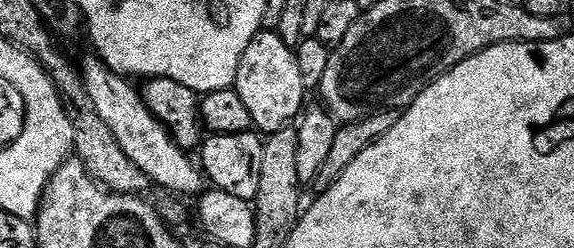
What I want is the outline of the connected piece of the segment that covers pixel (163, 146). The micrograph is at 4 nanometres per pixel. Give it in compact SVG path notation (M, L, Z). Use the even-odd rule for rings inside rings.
M89 52L82 62L79 62L81 71L81 79L85 82L87 88L87 96L91 96L92 102L95 104L95 112L99 112L100 118L107 123L107 128L111 128L111 132L115 135L115 140L119 140L119 148L123 148L123 152L127 152L127 160L131 160L131 164L135 164L135 168L139 168L148 176L150 183L154 187L162 186L165 190L174 190L174 195L185 196L181 194L200 195L203 190L203 174L199 169L198 163L193 162L188 153L180 150L175 144L175 140L169 134L169 130L156 116L147 108L147 104L141 99L140 89L135 85L132 86L130 79L123 74L116 74L96 53Z

